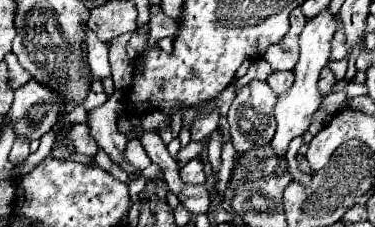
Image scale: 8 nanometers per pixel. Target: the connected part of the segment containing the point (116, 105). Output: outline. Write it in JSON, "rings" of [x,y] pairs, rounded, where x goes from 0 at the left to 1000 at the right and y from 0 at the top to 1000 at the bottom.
{"rings":[[[307,401],[269,471],[237,489],[232,551],[237,551],[243,604],[259,621],[259,639],[269,656],[280,656],[285,683],[296,692],[296,709],[317,718],[323,744],[349,780],[360,744],[344,718],[333,718],[333,700],[328,700],[328,665],[333,665],[333,639],[344,612],[339,612],[339,595],[328,595],[312,568],[312,515],[328,480],[328,454],[333,454],[333,419],[323,401]]]}

